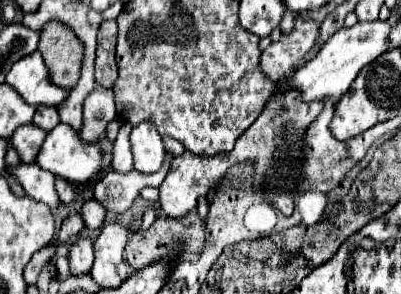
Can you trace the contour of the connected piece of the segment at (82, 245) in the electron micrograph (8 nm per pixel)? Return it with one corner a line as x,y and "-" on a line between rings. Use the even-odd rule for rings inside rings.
77,240
69,252
69,262
71,262
71,274
73,276
83,276
89,274
93,266
93,242
91,240

